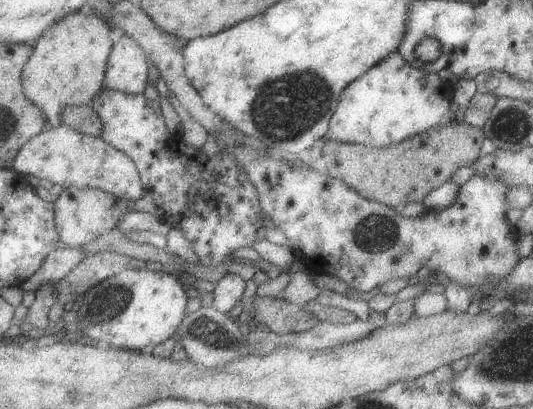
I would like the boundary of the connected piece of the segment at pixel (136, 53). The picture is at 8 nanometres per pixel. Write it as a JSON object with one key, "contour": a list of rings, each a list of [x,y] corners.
{"contour":[[[123,34],[107,60],[105,86],[131,94],[143,94],[149,86],[149,60],[133,36]]]}

